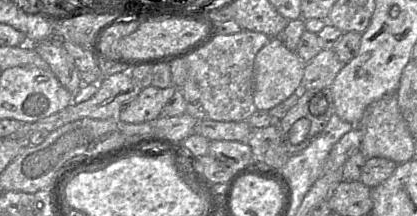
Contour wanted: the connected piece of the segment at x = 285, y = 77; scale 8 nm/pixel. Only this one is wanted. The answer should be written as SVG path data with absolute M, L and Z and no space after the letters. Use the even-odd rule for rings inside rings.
M279 38L271 40L256 54L253 65L253 101L258 111L269 111L301 90L305 63Z

